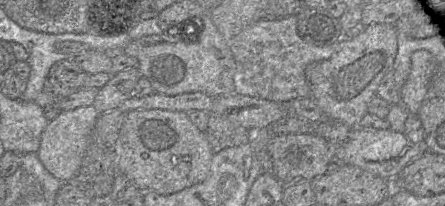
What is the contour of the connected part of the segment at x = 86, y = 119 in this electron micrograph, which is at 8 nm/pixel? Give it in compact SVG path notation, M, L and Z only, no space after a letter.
M93 105L61 111L43 131L37 155L46 170L62 183L77 175L99 116Z

